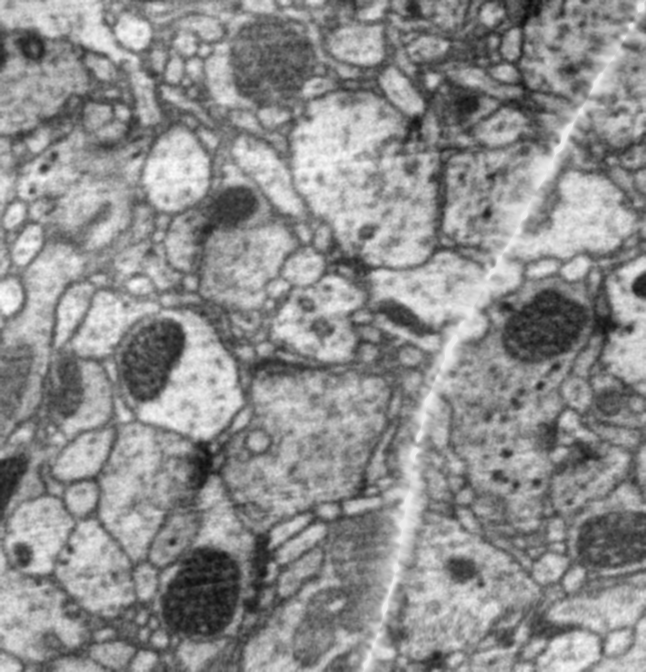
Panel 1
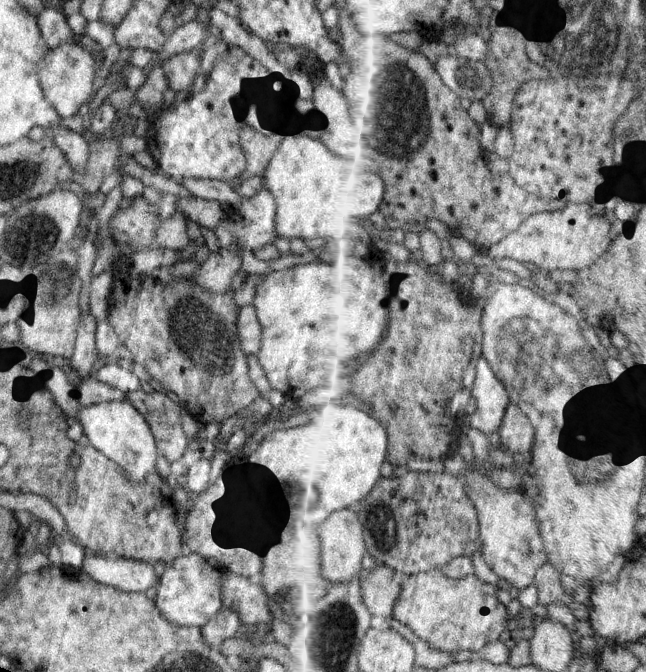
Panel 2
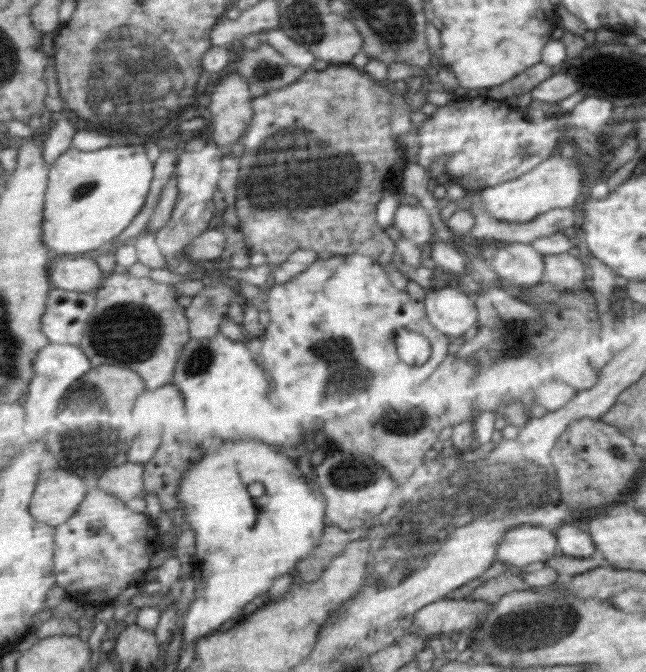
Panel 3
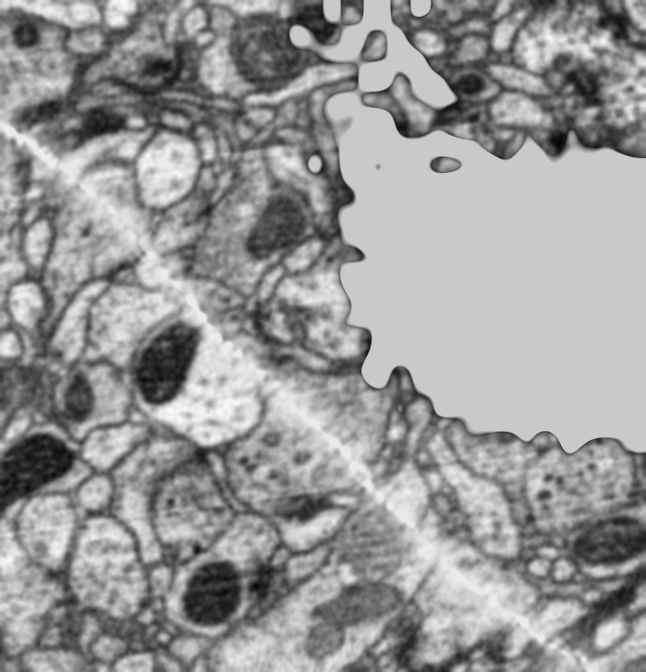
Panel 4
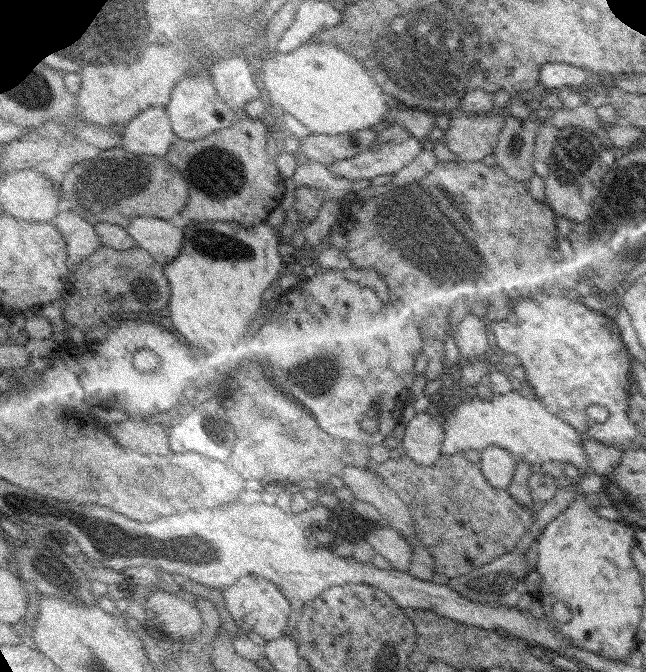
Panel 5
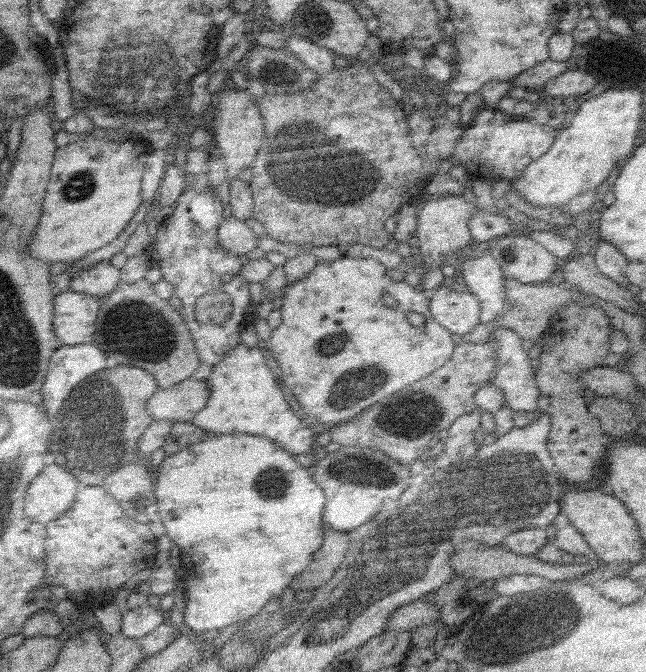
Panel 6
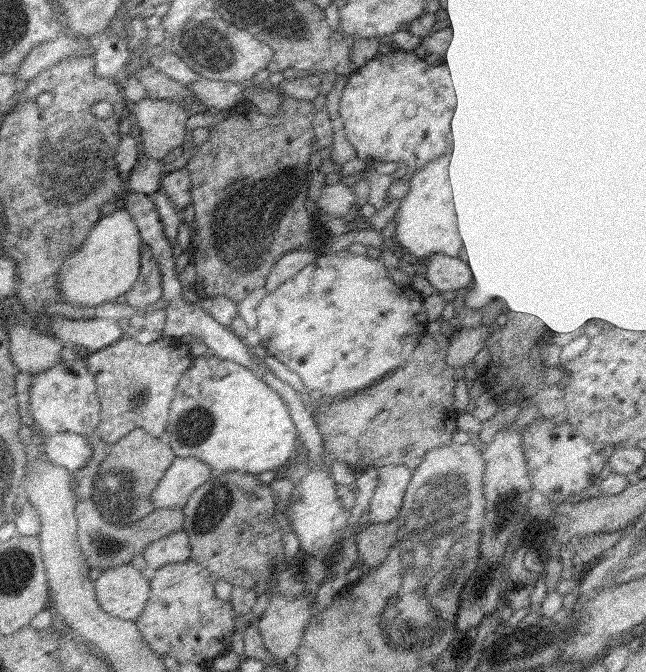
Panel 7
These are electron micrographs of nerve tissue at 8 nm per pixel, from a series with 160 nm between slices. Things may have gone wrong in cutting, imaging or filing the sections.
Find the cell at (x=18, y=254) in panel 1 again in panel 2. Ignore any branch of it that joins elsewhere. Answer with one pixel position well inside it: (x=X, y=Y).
(x=131, y=573)

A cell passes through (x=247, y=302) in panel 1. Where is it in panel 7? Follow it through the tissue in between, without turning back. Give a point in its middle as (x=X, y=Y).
(x=249, y=181)

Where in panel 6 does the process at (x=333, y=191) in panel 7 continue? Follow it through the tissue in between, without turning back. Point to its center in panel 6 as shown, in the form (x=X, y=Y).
(x=443, y=224)

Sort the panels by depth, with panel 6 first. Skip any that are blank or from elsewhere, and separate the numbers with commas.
6, 3, 5, 7, 2, 4, 1

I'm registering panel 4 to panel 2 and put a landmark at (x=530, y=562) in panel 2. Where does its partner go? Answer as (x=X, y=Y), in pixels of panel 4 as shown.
(x=188, y=619)

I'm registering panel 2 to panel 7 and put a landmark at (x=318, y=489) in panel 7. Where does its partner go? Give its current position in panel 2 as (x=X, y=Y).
(x=435, y=434)

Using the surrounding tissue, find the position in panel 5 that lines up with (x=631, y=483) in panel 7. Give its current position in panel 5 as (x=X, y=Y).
(x=255, y=667)

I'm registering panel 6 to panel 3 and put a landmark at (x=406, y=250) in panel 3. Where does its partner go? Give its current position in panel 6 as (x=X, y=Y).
(x=412, y=249)

